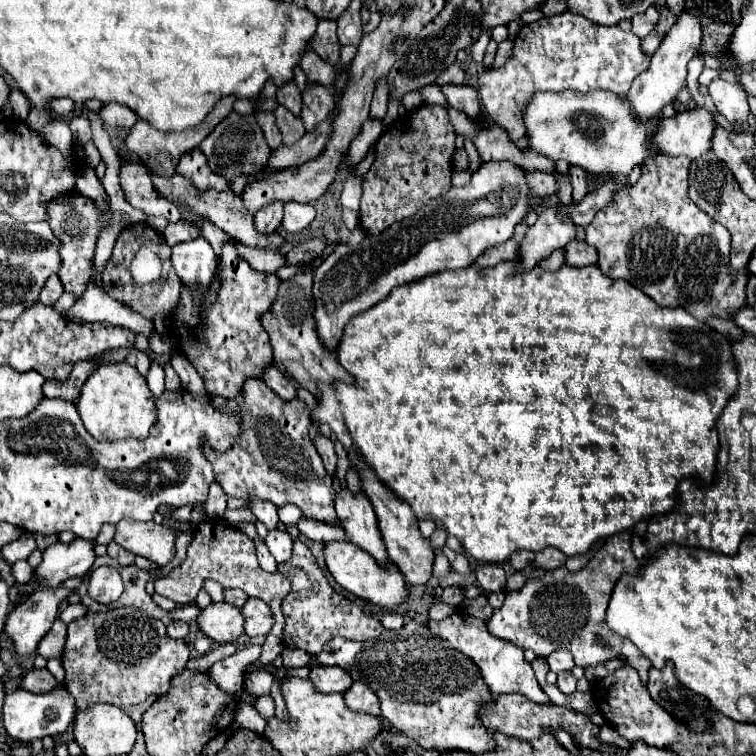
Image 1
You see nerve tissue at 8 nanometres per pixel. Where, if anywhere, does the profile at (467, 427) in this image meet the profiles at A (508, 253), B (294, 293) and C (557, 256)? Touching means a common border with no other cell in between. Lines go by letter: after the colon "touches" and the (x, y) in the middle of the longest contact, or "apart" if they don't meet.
A: touches (495, 264)
B: touches (346, 370)
C: touches (550, 270)

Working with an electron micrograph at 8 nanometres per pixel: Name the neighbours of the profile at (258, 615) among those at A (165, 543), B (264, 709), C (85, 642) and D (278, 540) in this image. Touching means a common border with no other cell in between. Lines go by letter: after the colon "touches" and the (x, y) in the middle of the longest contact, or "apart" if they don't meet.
A: apart
B: apart
C: apart
D: apart

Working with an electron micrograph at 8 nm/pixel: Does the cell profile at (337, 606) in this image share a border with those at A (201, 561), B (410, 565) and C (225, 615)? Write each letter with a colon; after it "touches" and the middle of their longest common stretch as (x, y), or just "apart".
A: touches (281, 604)
B: apart
C: apart

